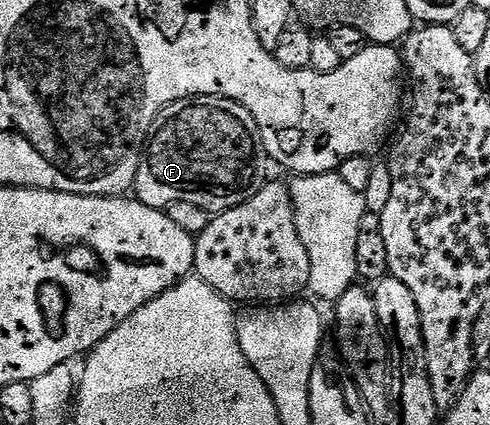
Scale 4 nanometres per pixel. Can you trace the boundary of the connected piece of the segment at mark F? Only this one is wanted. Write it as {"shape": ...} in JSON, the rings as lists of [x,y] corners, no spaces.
{"shape":[[[193,95],[168,104],[158,114],[132,191],[138,202],[149,207],[165,209],[176,201],[189,201],[191,205],[200,205],[200,209],[208,209],[211,216],[215,216],[236,205],[244,205],[248,197],[256,197],[256,193],[275,178],[274,167],[275,156],[270,154],[262,125],[256,121],[251,108],[219,95]]]}

